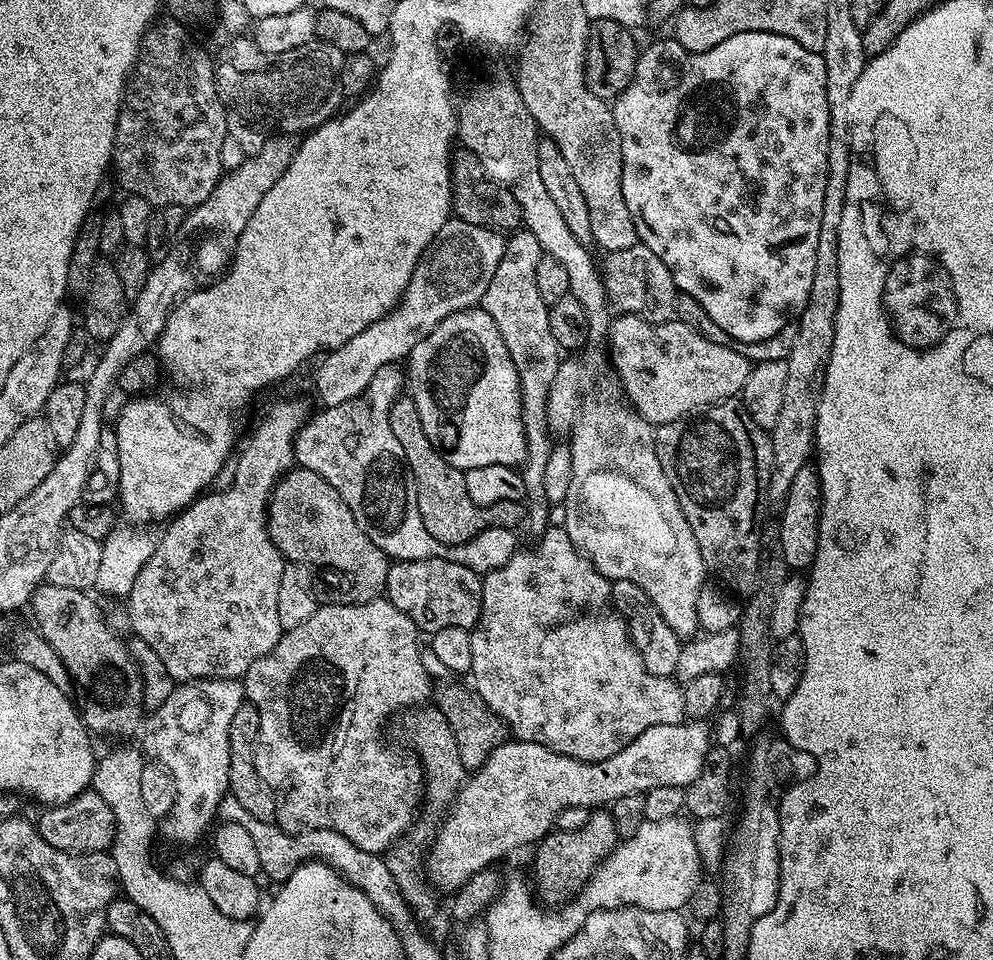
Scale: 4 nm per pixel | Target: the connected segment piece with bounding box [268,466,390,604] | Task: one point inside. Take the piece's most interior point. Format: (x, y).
(309, 524)

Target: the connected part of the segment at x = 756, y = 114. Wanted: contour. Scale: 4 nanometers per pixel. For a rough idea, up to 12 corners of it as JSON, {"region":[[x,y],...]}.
{"region":[[641,51],[637,241],[729,341],[810,298],[823,55]]}

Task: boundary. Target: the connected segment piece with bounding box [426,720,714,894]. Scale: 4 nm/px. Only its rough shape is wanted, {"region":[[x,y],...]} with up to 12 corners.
{"region":[[642,730],[599,762],[509,739],[426,848],[455,893],[539,842],[567,808],[688,788],[714,732]]}

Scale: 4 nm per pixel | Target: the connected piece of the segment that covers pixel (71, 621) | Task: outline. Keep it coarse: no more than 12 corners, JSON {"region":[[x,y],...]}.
{"region":[[43,583],[35,627],[93,737],[146,716],[128,645],[85,590]]}

